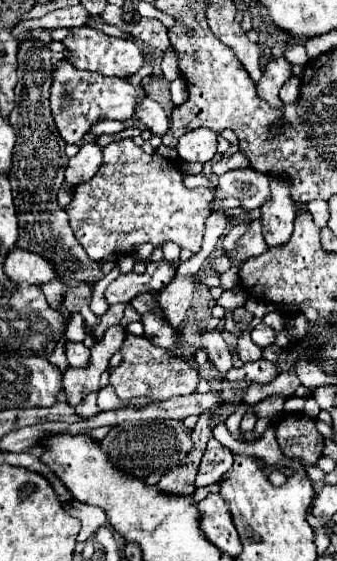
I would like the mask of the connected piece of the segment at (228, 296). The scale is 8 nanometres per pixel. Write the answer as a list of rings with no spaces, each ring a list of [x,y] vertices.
[[[225,291],[223,297],[217,301],[217,305],[225,307],[225,311],[233,311],[235,307],[243,307],[245,301],[247,301],[247,293],[245,293],[245,291],[239,291],[239,293]]]

